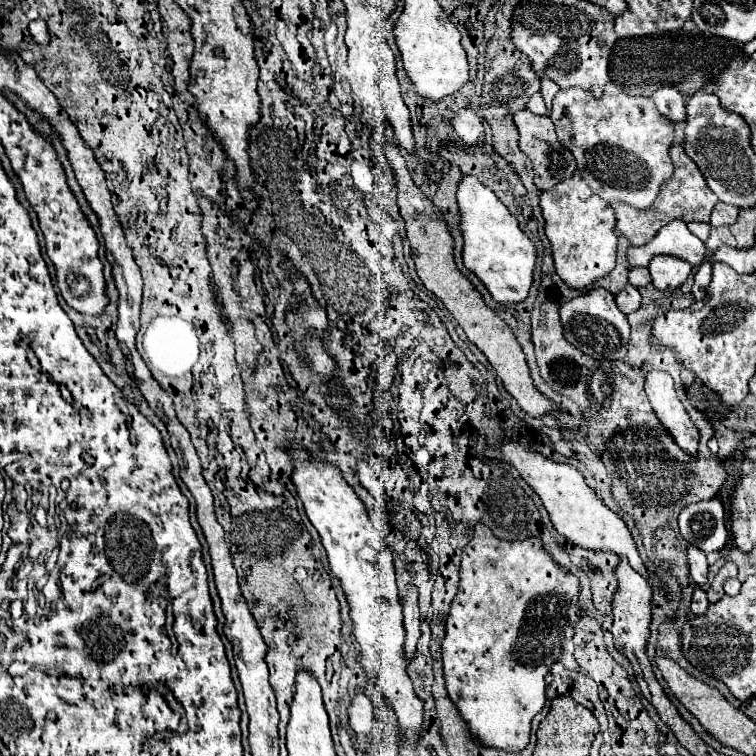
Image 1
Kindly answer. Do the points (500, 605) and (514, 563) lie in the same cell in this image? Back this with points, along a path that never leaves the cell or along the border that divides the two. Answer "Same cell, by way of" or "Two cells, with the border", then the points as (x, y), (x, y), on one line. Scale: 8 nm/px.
Same cell, by way of (496, 578)

